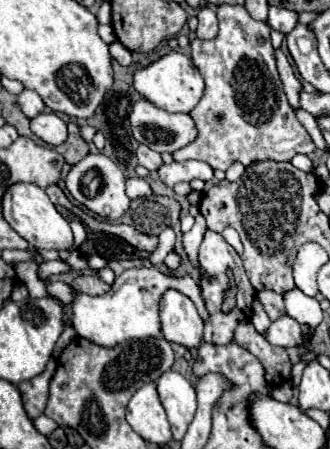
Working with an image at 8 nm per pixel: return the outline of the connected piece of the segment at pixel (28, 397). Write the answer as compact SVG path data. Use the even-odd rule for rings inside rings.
M52 358L42 374L38 374L32 380L26 380L26 382L18 384L18 390L22 394L22 402L24 402L24 410L26 410L28 418L32 418L32 420L38 418L46 408L48 384L50 384L50 380L54 376L54 368L56 368L56 360Z

